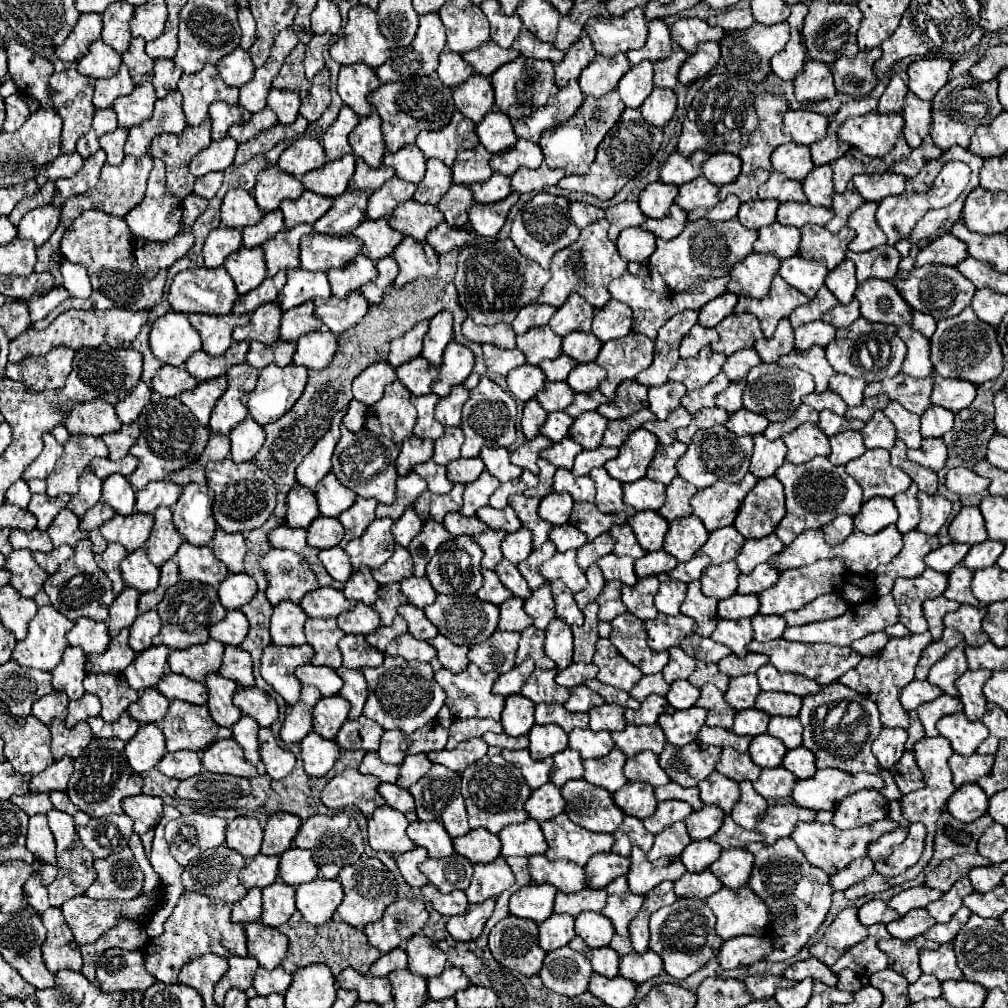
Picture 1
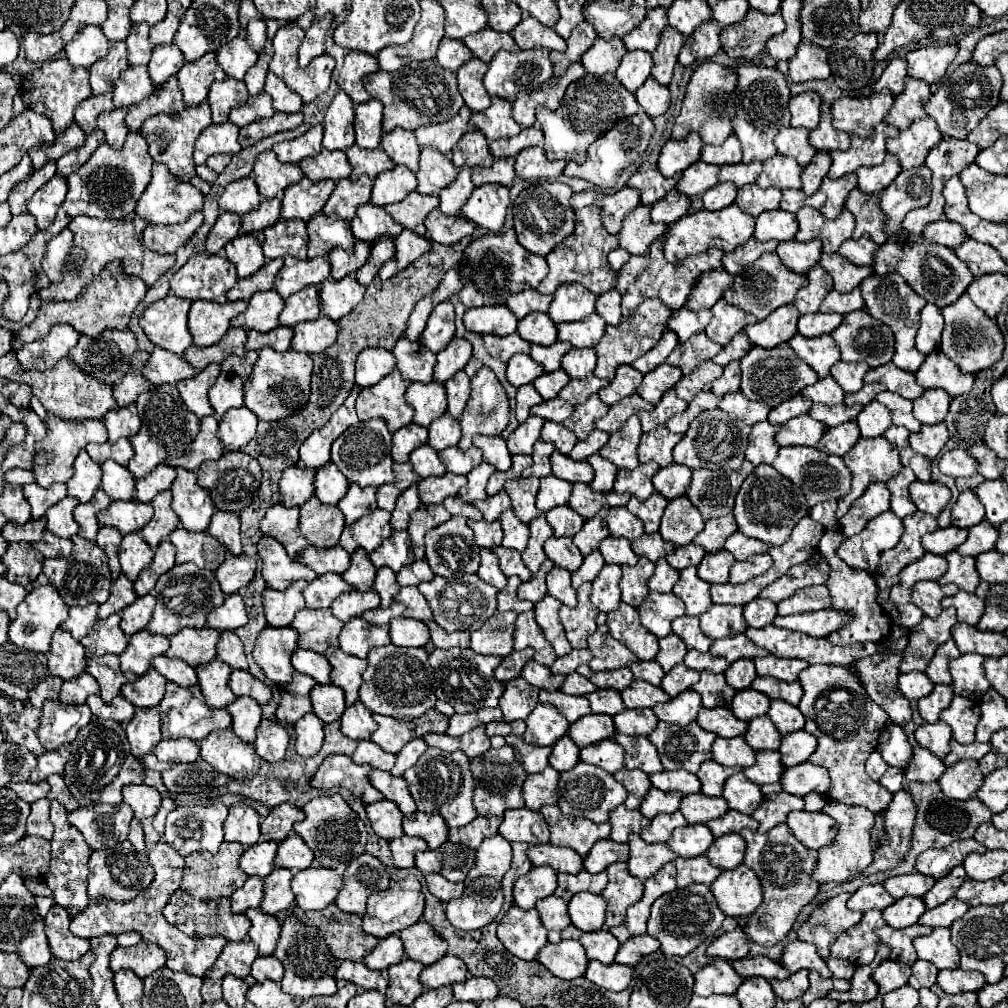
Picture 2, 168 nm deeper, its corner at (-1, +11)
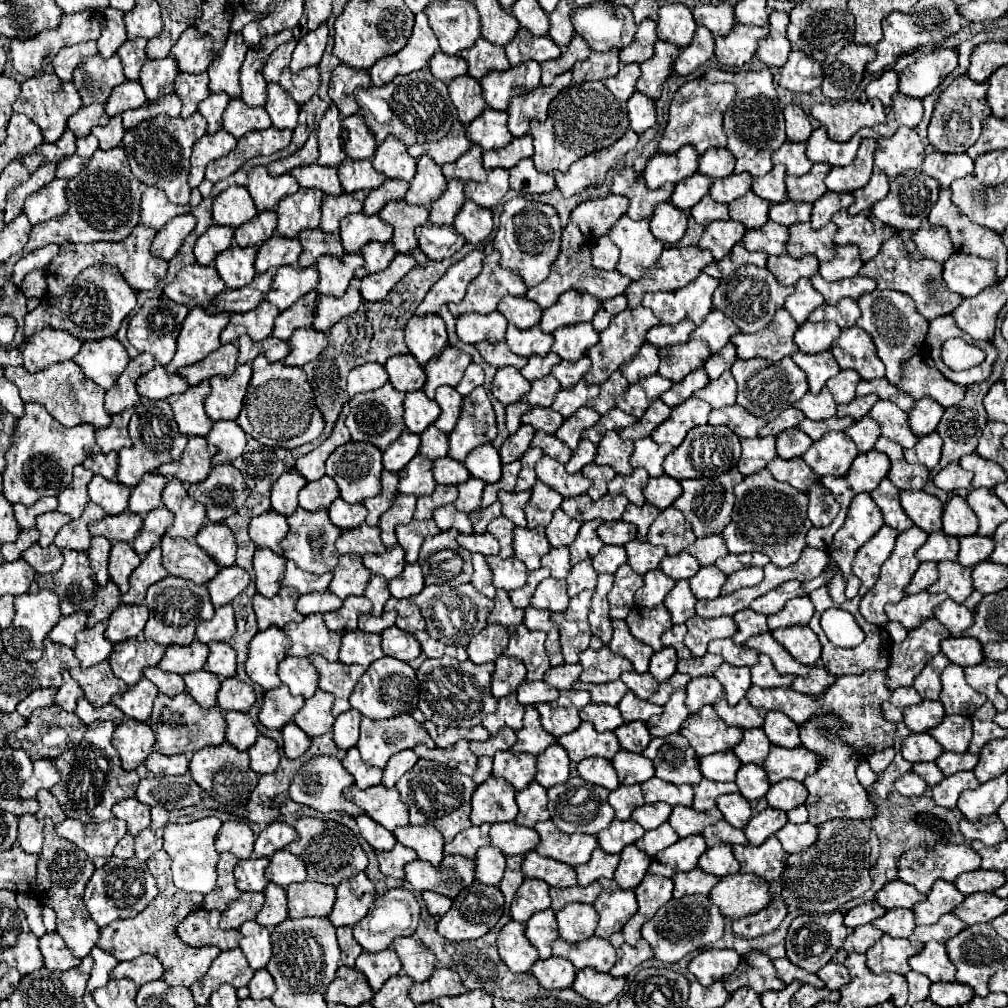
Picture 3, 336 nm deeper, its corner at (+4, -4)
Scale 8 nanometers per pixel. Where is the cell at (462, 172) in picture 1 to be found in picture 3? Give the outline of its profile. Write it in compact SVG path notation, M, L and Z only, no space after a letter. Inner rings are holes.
M472 144L470 150L460 156L456 162L452 164L444 164L442 166L444 176L450 178L460 178L460 180L476 180L482 182L486 180L486 170L482 168L482 148Z

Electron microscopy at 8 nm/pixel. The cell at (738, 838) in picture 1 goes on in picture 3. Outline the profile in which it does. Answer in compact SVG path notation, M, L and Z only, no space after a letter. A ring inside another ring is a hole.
M720 820L716 826L710 826L702 832L702 836L706 838L708 848L716 846L716 844L748 844L748 838L744 836L744 832L740 828L730 826L726 820Z

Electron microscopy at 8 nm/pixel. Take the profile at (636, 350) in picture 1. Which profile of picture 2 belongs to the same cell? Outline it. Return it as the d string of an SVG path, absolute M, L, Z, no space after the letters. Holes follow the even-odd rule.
M647 299L643 301L635 313L631 313L631 317L621 317L619 325L617 327L605 327L605 333L603 337L599 339L599 343L595 345L595 351L597 351L597 367L593 371L595 377L599 379L607 379L611 381L615 369L623 363L633 363L635 359L639 359L641 355L645 355L657 341L659 337L663 335L665 331L665 321L667 317L671 315L671 309L663 305L661 299Z

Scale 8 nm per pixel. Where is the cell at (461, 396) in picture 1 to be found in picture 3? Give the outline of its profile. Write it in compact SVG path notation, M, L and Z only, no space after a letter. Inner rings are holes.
M440 386L436 390L436 402L442 408L442 414L438 416L438 420L434 422L438 430L442 430L444 434L448 434L460 416L460 406L462 406L462 396L452 388L452 386Z

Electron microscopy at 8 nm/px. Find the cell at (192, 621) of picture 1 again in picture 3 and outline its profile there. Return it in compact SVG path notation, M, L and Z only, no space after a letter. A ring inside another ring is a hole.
M166 576L164 580L160 580L160 582L156 582L148 588L148 594L146 594L144 602L150 610L150 618L148 618L146 628L144 628L144 638L154 640L156 644L162 644L162 646L192 644L196 624L200 624L204 620L210 620L214 616L214 606L210 602L206 586L194 584L186 578Z

